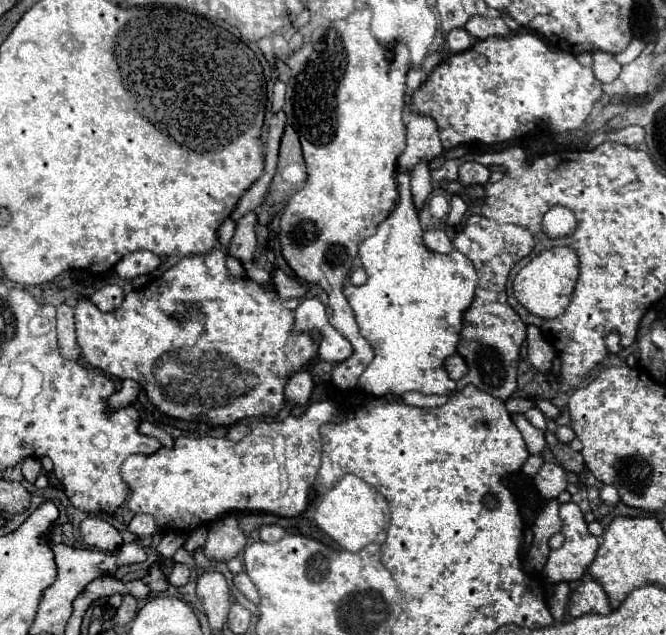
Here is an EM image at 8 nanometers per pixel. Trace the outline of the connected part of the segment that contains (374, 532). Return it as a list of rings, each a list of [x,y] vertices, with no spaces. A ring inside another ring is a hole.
[[[345,475],[315,509],[315,523],[347,551],[361,551],[369,543],[383,543],[389,519],[387,499],[357,475]]]

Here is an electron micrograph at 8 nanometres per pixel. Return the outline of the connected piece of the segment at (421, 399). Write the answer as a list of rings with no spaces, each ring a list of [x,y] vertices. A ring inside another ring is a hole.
[[[405,393],[401,397],[407,405],[415,405],[415,407],[439,407],[443,403],[447,403],[445,395],[417,395],[417,393]]]

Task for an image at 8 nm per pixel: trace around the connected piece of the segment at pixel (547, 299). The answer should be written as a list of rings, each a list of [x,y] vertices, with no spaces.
[[[553,247],[533,257],[517,273],[517,277],[513,279],[513,293],[529,313],[539,315],[543,319],[555,319],[563,315],[563,311],[567,309],[577,277],[579,277],[579,259],[575,251],[571,247]]]

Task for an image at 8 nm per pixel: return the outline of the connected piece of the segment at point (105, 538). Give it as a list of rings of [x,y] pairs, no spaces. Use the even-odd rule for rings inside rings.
[[[99,517],[83,519],[81,525],[79,525],[79,531],[81,531],[81,537],[87,545],[91,545],[95,549],[101,549],[101,551],[111,553],[123,543],[119,531],[111,523],[103,521]]]

